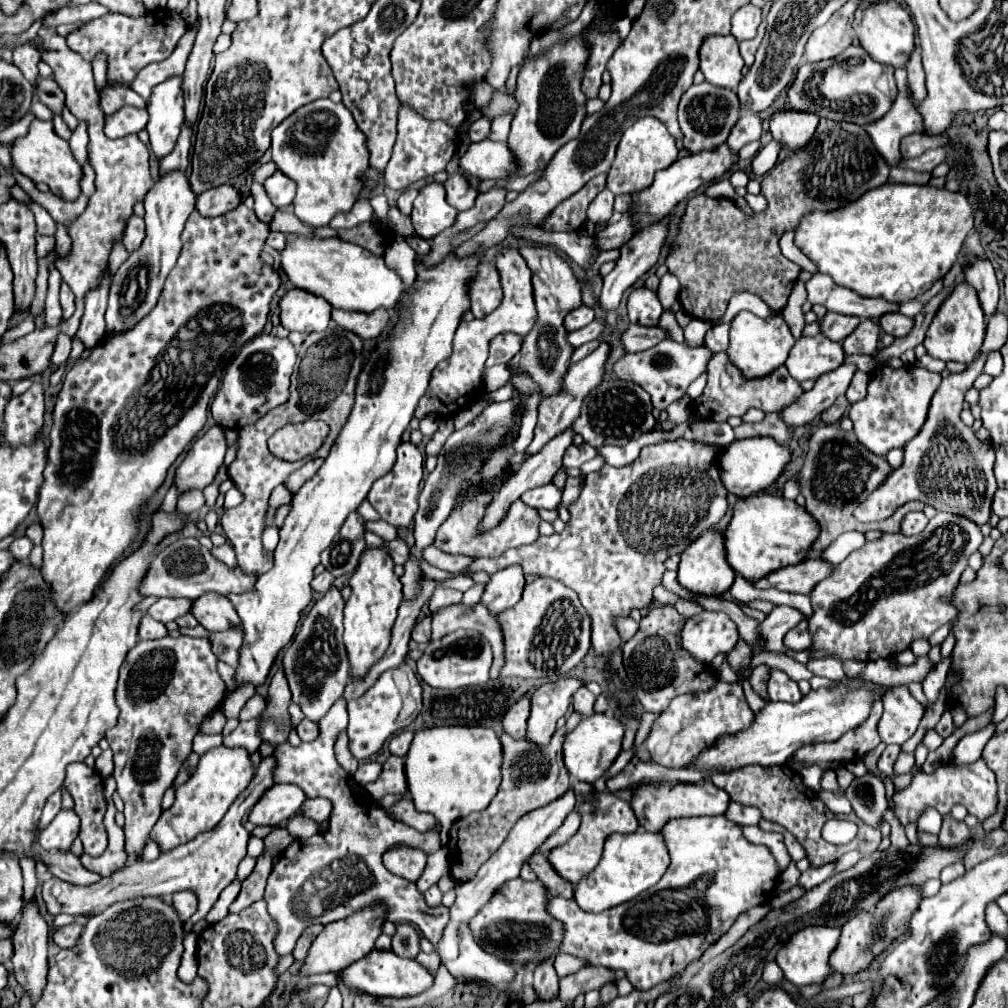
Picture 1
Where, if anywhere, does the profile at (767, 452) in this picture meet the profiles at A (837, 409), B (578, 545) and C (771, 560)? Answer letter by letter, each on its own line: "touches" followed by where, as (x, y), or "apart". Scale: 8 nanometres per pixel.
A: apart
B: touches (719, 472)
C: touches (752, 495)

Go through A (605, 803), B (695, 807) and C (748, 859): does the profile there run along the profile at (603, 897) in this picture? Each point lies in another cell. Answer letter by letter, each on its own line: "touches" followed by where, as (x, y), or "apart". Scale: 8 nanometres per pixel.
A: touches (603, 849)
B: touches (649, 831)
C: touches (637, 895)

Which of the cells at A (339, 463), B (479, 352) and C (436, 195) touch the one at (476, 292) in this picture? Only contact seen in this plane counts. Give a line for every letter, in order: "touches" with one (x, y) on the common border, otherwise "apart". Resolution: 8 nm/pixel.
A: touches (469, 282)
B: touches (502, 291)
C: apart

